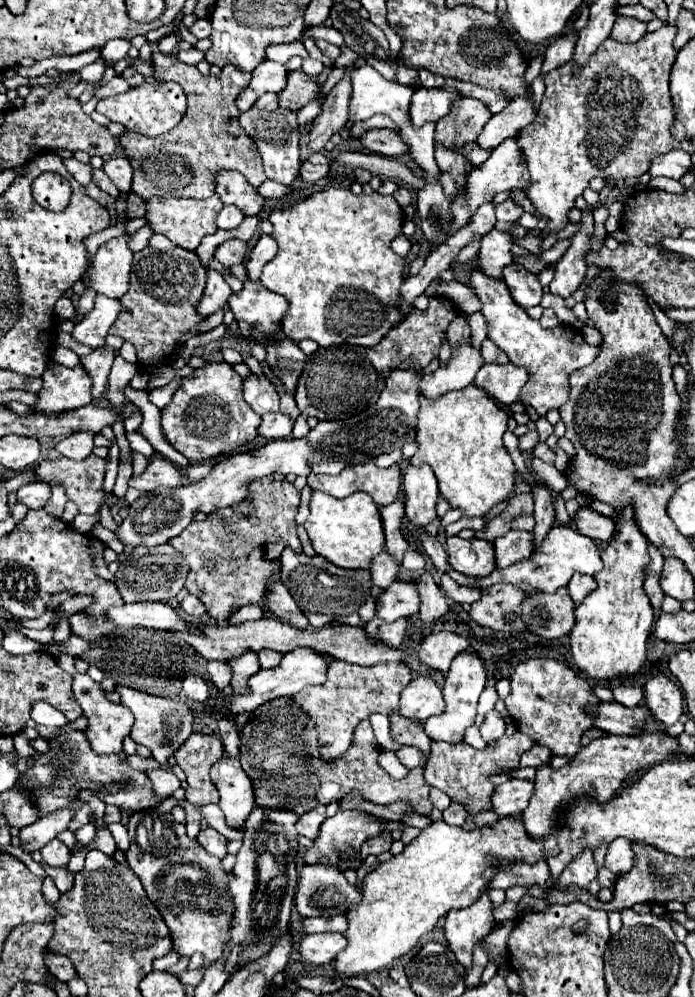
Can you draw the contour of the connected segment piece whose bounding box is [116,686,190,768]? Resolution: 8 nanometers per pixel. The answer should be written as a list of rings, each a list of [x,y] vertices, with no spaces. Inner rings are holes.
[[[116,686],[116,692],[120,694],[120,700],[122,700],[122,706],[126,706],[136,722],[132,726],[132,740],[136,744],[144,744],[146,748],[152,750],[152,756],[154,760],[163,766],[168,766],[168,758],[184,744],[184,740],[190,736],[190,734],[172,734],[172,730],[178,726],[178,710],[176,710],[176,704],[170,700],[170,698],[160,698],[160,696],[152,696],[152,694],[146,694],[146,692],[138,692],[134,688],[128,688],[128,686]]]

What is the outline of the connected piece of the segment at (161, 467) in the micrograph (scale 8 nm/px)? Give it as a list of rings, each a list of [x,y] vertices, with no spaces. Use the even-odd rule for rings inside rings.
[[[152,458],[146,466],[146,470],[140,476],[132,476],[128,486],[140,490],[140,492],[152,492],[160,486],[166,488],[180,488],[184,484],[184,476],[180,468],[166,460],[166,458]]]

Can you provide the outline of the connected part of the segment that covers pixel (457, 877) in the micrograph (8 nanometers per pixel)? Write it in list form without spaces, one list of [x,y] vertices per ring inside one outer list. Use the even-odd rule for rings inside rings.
[[[506,816],[492,826],[464,830],[446,822],[434,822],[410,842],[398,856],[372,870],[362,884],[360,902],[348,908],[348,946],[332,960],[338,976],[360,976],[376,972],[410,952],[418,938],[436,926],[440,916],[450,910],[466,908],[486,890],[494,868],[492,860],[526,860],[538,862],[556,854],[556,838],[540,842],[528,838],[520,818]]]

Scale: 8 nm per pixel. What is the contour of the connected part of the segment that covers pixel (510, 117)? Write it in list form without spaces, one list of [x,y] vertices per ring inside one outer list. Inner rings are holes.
[[[530,90],[524,96],[514,96],[500,114],[494,114],[480,132],[480,138],[476,142],[482,148],[496,148],[504,140],[514,138],[520,130],[530,126],[534,118],[536,118],[534,94]]]

